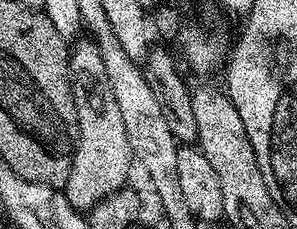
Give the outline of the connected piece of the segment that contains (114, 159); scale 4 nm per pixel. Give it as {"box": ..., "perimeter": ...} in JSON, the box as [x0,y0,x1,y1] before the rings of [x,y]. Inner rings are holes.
{"box":[62,38,132,213],"perimeter":[[[84,38],[79,40],[81,43],[77,47],[71,48],[68,56],[68,76],[72,82],[80,135],[76,139],[70,177],[62,188],[66,201],[70,201],[72,208],[81,213],[91,211],[94,205],[98,205],[98,201],[127,184],[132,159],[130,141],[126,138],[126,125],[122,125],[122,113],[118,109],[118,101],[114,101],[114,89],[110,89],[106,65],[102,65],[100,50],[95,41]]]}

